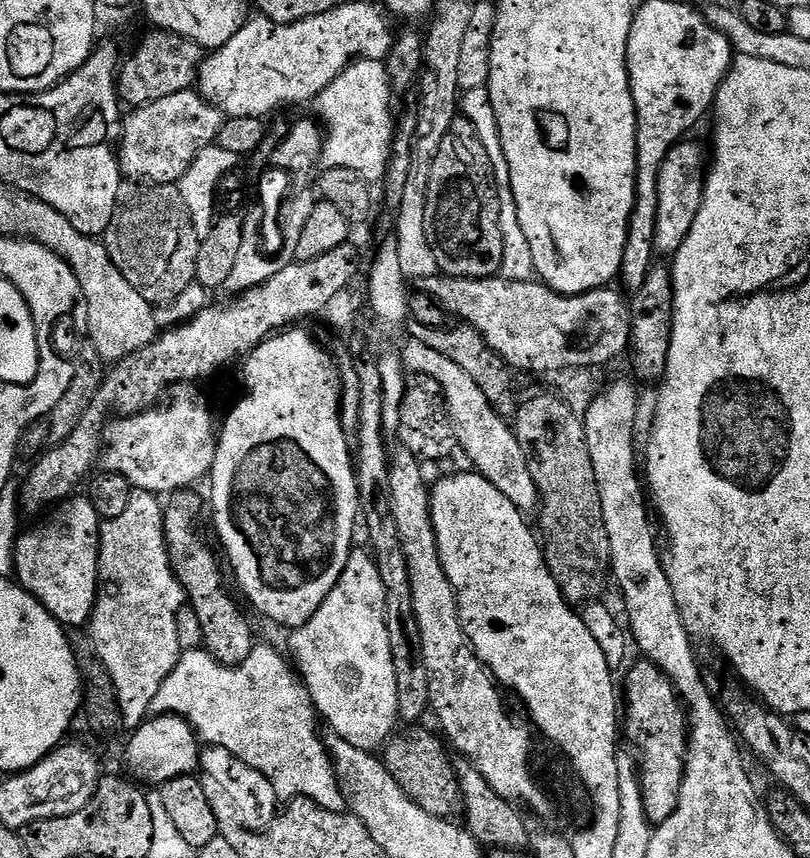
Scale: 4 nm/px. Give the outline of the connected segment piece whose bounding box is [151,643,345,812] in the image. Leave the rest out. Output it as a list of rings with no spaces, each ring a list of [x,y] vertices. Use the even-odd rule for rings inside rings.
[[[260,643],[253,647],[250,658],[246,658],[246,662],[237,664],[235,668],[227,668],[225,664],[218,663],[206,650],[181,651],[180,660],[174,666],[170,678],[162,682],[162,690],[158,690],[158,695],[154,697],[151,715],[181,716],[205,745],[230,750],[230,754],[242,758],[245,769],[266,777],[281,801],[297,798],[312,800],[331,812],[345,811],[332,758],[324,747],[321,729],[316,729],[318,713],[304,681],[294,671],[286,656],[285,660],[278,649]]]

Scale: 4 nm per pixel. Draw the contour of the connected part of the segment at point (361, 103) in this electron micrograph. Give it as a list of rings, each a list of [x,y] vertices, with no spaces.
[[[359,59],[348,65],[348,69],[322,94],[318,94],[314,101],[314,107],[319,119],[322,121],[326,131],[323,133],[323,148],[319,156],[319,167],[341,168],[342,170],[354,170],[354,174],[362,174],[362,178],[367,184],[379,185],[388,173],[388,155],[392,153],[392,137],[394,135],[394,116],[392,120],[392,80],[388,76],[387,63],[378,60]]]

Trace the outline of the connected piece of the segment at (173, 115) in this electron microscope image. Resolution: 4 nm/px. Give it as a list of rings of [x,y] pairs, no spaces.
[[[196,90],[158,98],[158,102],[132,108],[129,113],[123,117],[118,141],[120,171],[129,181],[150,184],[176,184],[181,180],[194,158],[216,144],[216,136],[226,119],[223,112],[206,102]]]

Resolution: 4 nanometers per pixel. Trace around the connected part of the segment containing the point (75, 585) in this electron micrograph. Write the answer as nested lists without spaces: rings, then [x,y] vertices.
[[[76,494],[47,513],[48,520],[37,528],[21,531],[16,542],[15,579],[55,620],[69,629],[87,625],[96,605],[96,589],[100,586],[100,526],[101,518],[88,501],[87,495]]]

